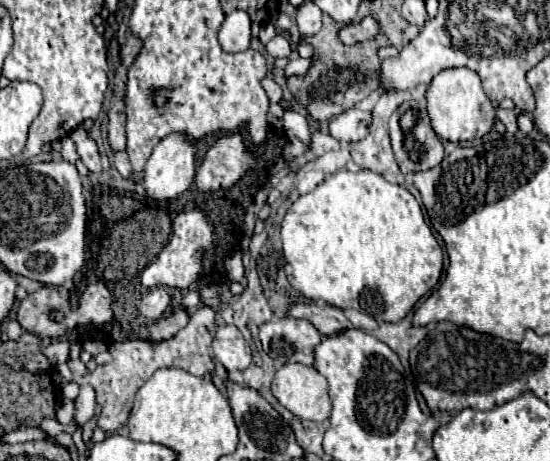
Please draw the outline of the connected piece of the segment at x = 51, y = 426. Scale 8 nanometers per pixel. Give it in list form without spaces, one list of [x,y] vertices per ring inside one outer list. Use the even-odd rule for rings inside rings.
[[[45,418],[40,424],[40,429],[46,432],[48,435],[52,437],[56,437],[59,433],[67,432],[69,434],[73,434],[75,429],[77,428],[77,423],[73,421],[73,423],[69,425],[60,425],[56,419]]]

